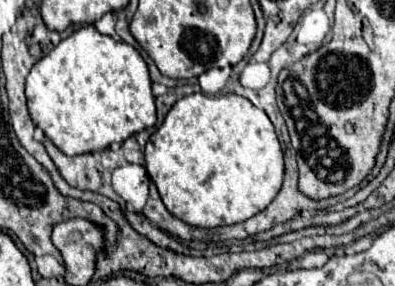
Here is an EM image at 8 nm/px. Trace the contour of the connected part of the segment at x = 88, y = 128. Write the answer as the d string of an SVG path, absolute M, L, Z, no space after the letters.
M84 25L70 37L62 39L30 69L26 77L26 97L32 121L66 155L82 155L106 149L112 143L122 143L130 135L156 123L156 107L146 61L132 45L98 33L94 25Z

